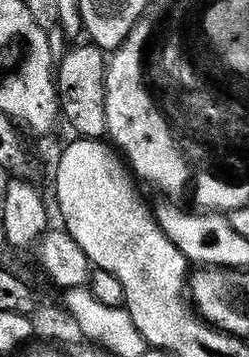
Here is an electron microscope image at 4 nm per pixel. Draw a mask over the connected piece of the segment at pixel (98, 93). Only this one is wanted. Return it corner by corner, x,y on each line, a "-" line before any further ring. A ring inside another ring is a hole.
78,43
59,58
55,87
58,88
59,110
63,120
75,130
81,138
101,138
106,132
104,117
104,97
106,96
106,55
91,43

